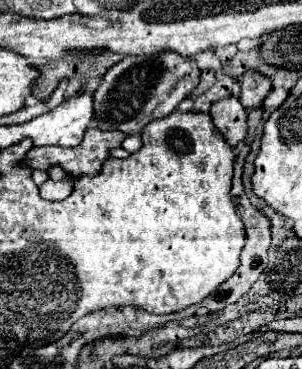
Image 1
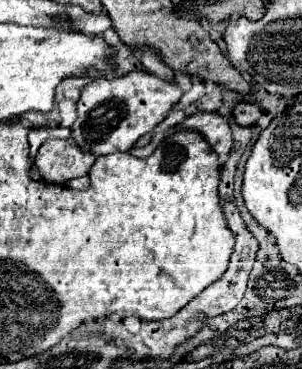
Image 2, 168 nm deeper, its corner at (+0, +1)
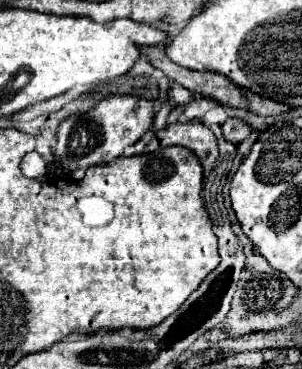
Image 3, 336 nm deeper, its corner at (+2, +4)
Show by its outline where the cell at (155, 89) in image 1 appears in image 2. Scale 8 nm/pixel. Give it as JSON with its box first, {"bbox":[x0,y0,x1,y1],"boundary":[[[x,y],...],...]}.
{"bbox":[72,71,180,155],"boundary":[[[134,71],[118,79],[96,79],[82,89],[76,107],[78,117],[72,123],[72,139],[94,155],[130,151],[142,135],[150,133],[168,115],[180,95],[178,83],[166,83],[146,71]]]}

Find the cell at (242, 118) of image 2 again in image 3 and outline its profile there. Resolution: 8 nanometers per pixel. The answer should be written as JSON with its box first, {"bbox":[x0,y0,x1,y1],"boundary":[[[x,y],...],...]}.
{"bbox":[222,118,252,144],"boundary":[[[228,118],[224,124],[222,124],[222,130],[224,130],[224,136],[228,142],[234,142],[234,144],[240,144],[242,140],[246,140],[252,132],[252,126],[240,118]]]}

